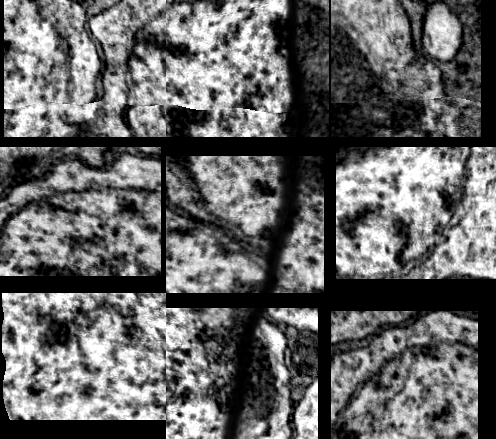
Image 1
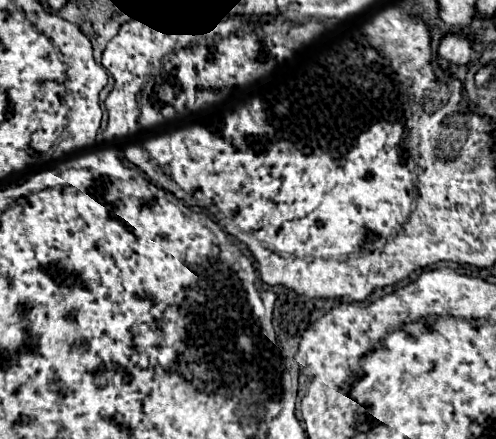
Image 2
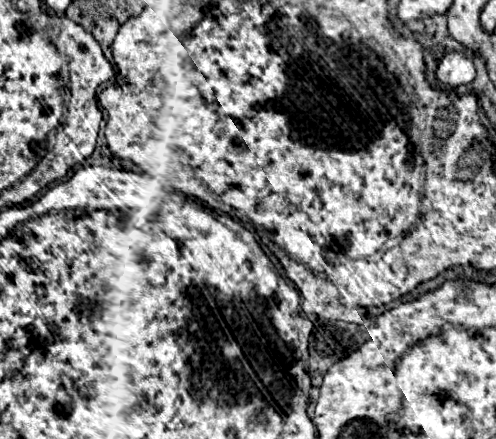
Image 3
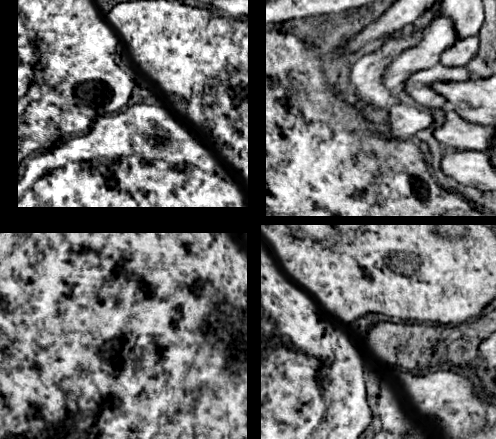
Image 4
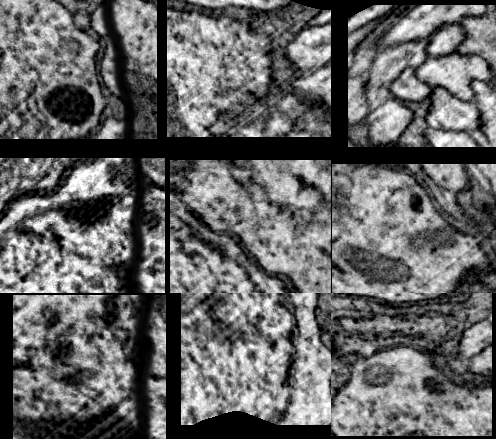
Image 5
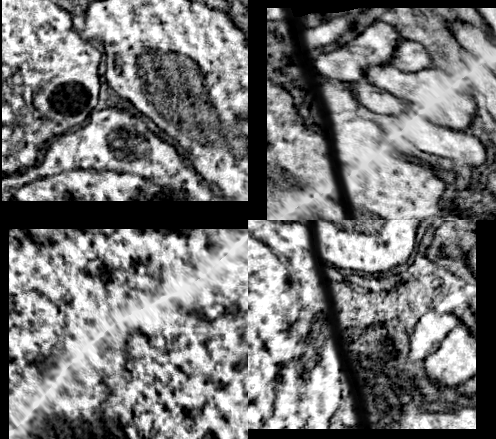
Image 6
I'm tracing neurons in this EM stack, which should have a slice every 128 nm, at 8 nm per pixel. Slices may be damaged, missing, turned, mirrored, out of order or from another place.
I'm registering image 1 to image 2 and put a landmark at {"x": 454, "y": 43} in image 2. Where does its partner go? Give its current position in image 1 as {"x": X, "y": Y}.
{"x": 425, "y": 54}

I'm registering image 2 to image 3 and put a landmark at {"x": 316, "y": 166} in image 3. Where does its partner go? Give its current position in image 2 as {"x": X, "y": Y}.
{"x": 301, "y": 160}

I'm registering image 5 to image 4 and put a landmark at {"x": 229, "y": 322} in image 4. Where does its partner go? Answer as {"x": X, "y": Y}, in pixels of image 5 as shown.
{"x": 206, "y": 303}

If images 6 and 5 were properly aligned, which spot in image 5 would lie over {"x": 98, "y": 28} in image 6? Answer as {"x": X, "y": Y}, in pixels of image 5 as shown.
{"x": 92, "y": 31}

